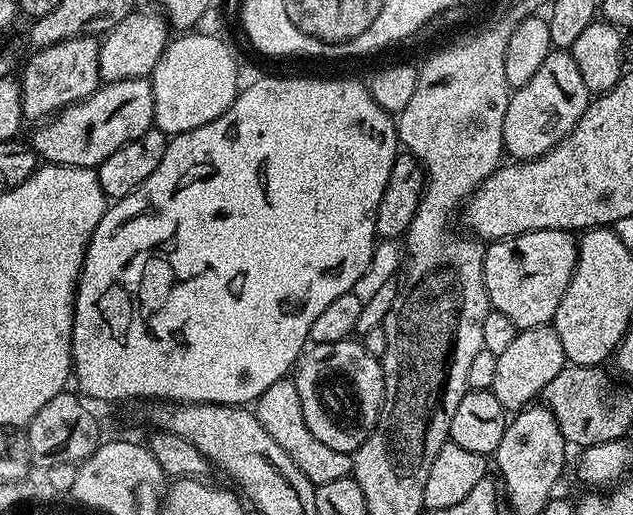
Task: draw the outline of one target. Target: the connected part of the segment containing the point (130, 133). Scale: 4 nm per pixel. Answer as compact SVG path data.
M146 78L126 79L125 81L113 81L103 83L80 103L75 103L71 107L66 107L60 111L50 121L44 122L29 138L29 146L36 156L44 164L60 163L66 167L93 167L98 168L99 164L109 157L109 153L117 153L121 145L129 145L141 133L152 130L155 122L155 106L153 105L153 89Z

